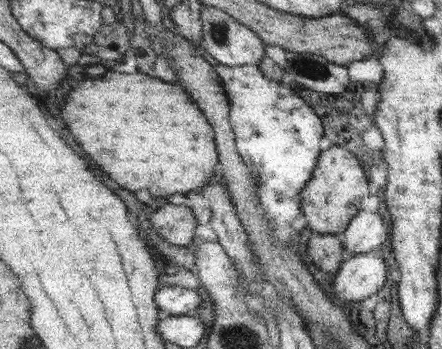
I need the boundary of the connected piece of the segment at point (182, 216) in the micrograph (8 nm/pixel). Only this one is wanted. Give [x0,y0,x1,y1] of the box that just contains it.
[152,203,199,246]

